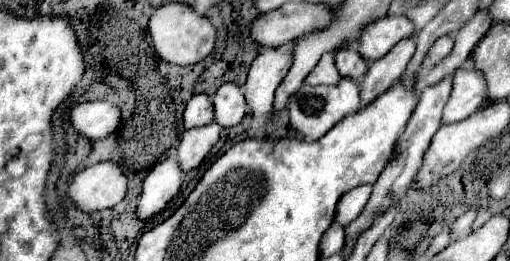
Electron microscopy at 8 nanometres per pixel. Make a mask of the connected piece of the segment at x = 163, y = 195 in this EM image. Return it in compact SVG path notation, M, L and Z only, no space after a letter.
M168 158L156 164L142 182L142 196L136 208L138 220L148 220L154 214L160 214L166 204L180 194L184 174L176 164L176 158Z

